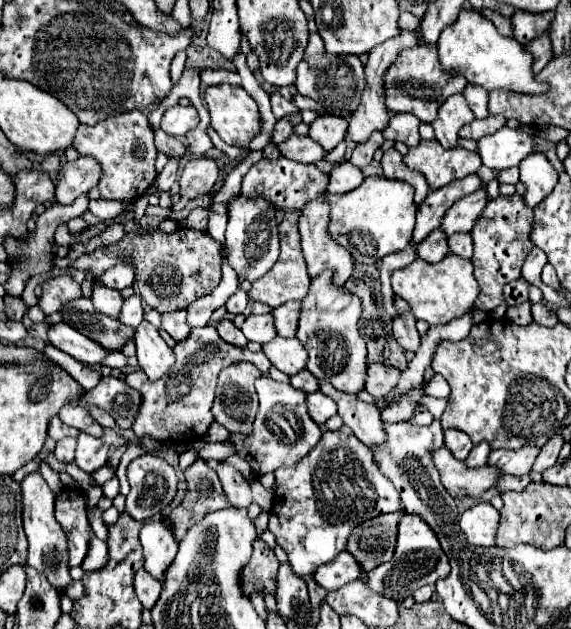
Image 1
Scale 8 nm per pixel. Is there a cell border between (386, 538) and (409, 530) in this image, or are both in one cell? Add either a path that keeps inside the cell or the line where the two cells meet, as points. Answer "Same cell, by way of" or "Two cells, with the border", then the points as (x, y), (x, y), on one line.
Two cells, with the border (364, 575), (373, 571), (381, 564), (392, 560), (399, 531), (398, 523), (400, 517), (405, 512)

